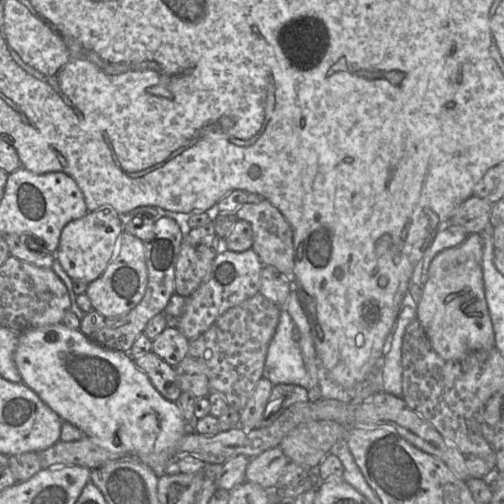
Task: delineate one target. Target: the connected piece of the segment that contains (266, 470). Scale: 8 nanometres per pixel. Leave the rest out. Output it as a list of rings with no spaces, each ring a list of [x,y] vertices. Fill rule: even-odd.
[[[279,447],[268,449],[250,458],[246,468],[246,481],[256,483],[265,489],[275,489],[289,462],[290,460]]]

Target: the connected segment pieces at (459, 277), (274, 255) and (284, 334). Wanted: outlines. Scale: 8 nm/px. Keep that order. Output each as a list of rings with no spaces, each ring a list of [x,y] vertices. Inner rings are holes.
[[[473,233],[461,244],[439,252],[430,263],[416,316],[433,350],[443,360],[460,360],[470,352],[495,348],[484,292],[482,256],[481,235]]]
[[[262,199],[258,203],[244,203],[235,214],[238,219],[246,220],[251,224],[252,249],[259,256],[263,266],[275,267],[293,285],[295,281],[293,230],[281,211],[267,199]]]
[[[284,308],[268,346],[263,377],[273,385],[295,384],[308,388],[309,375],[299,345],[299,334]]]

